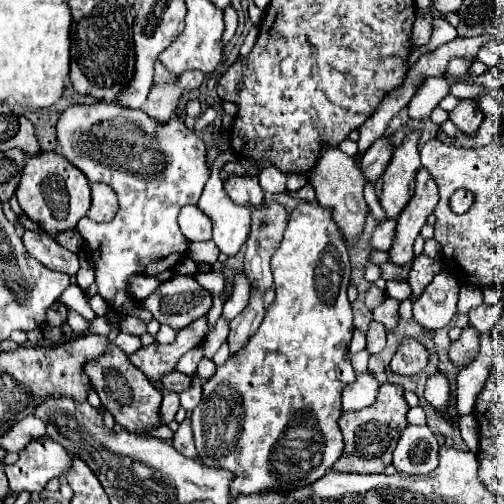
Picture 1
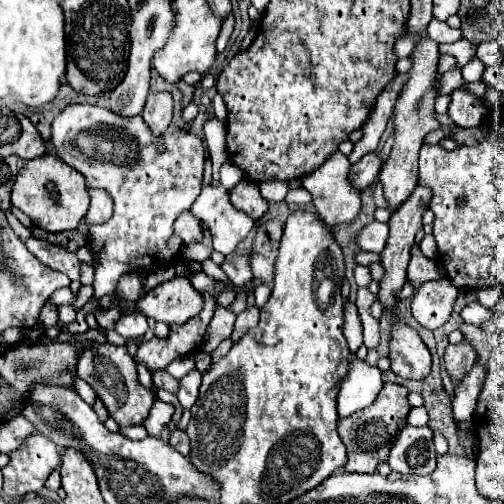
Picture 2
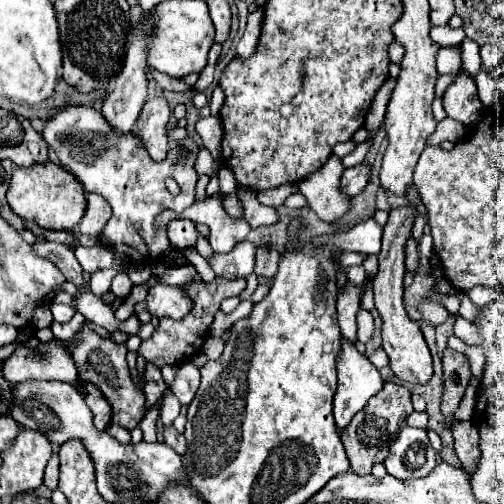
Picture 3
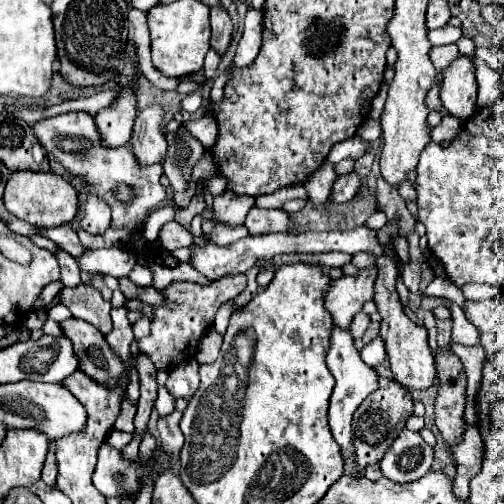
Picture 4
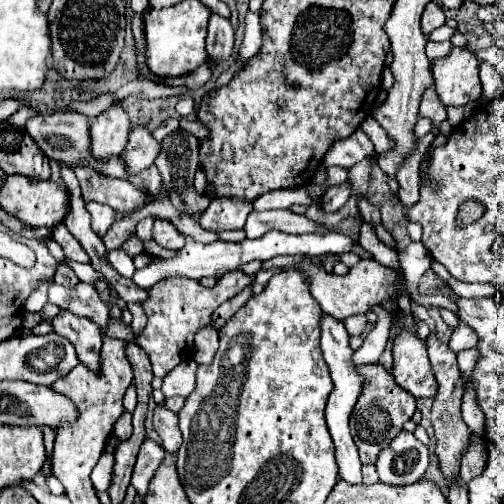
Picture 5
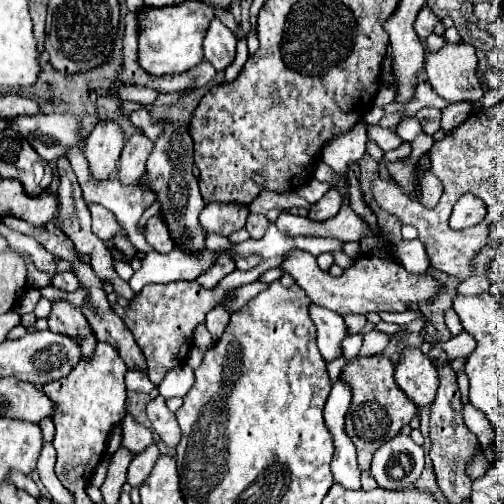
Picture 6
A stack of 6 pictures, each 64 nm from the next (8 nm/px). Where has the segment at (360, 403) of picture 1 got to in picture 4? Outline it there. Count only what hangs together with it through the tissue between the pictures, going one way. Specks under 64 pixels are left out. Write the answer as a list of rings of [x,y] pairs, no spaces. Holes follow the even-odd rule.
[[[332,326],[330,332],[330,346],[328,346],[328,354],[326,354],[326,364],[328,370],[332,372],[336,386],[332,390],[330,396],[330,408],[328,408],[328,422],[330,422],[330,430],[334,440],[340,444],[342,450],[342,458],[344,458],[344,474],[348,476],[356,476],[360,478],[360,470],[356,468],[356,458],[354,458],[354,448],[352,448],[352,432],[350,432],[350,422],[352,422],[352,414],[354,410],[360,406],[360,402],[378,388],[378,374],[374,368],[366,366],[360,360],[358,350],[354,348],[352,336],[348,330],[340,328],[340,326]]]

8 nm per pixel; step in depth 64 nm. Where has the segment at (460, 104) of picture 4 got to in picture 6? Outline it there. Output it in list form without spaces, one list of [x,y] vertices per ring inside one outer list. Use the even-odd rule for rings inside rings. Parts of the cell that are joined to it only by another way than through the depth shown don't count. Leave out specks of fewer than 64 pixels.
[[[446,42],[440,50],[436,52],[426,52],[426,60],[424,60],[424,70],[426,70],[426,78],[432,84],[434,92],[438,96],[442,96],[448,102],[474,102],[482,98],[482,88],[478,86],[476,80],[476,64],[478,64],[478,56],[476,50],[470,44],[458,42]]]

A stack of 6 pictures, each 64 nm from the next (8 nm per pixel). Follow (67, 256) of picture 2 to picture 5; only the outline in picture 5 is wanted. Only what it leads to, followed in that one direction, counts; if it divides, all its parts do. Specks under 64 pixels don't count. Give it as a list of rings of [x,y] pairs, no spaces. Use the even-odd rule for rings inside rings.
[[[60,264],[58,270],[56,270],[56,276],[54,276],[54,282],[56,282],[56,284],[62,284],[62,286],[76,286],[80,280],[78,280],[78,276],[74,274],[72,268],[68,268],[66,264]]]

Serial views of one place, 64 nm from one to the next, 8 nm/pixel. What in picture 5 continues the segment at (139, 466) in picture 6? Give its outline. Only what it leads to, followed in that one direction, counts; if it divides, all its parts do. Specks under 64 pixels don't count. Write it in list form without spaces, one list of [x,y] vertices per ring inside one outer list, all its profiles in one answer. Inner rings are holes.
[[[147,438],[146,442],[140,446],[140,450],[132,471],[132,486],[138,490],[138,494],[144,498],[148,490],[148,482],[154,476],[158,464],[164,460],[166,452],[154,442]]]

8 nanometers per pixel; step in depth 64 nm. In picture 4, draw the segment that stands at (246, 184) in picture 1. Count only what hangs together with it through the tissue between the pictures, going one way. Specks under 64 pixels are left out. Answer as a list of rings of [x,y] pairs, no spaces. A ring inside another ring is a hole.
[[[254,206],[248,212],[244,226],[252,236],[258,236],[268,232],[288,232],[296,222],[284,210],[260,210]]]

